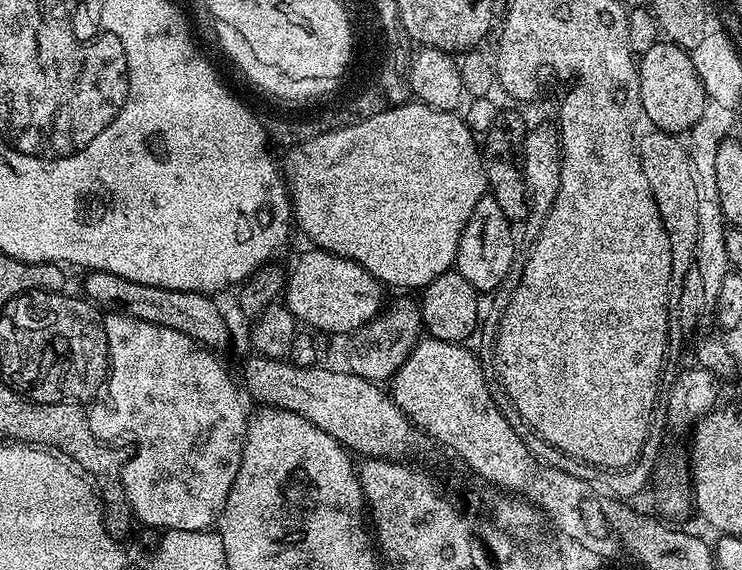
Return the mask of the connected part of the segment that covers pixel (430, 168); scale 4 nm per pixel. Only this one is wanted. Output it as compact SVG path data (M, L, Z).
M402 110L389 113L386 118L378 116L371 123L362 124L360 129L338 132L335 135L320 137L320 140L312 141L312 144L287 149L285 156L288 157L282 160L282 171L286 181L286 191L292 197L295 227L299 231L301 228L313 240L311 243L315 247L322 248L326 252L333 252L335 256L358 262L373 278L389 289L416 288L416 290L422 290L430 282L434 282L434 278L438 278L438 274L449 271L455 265L462 230L466 230L466 222L470 222L470 214L474 211L474 206L478 206L480 199L488 192L488 179L484 169L481 145L472 147L472 144L477 141L477 137L468 126L450 122L450 126L446 128L446 124L440 126L436 122L436 126L432 130L444 130L444 132L424 132L424 130L430 130L426 126L426 122L398 122L400 114L402 114Z

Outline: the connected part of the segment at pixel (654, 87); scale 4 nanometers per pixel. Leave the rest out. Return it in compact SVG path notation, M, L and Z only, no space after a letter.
M657 42L638 60L640 92L646 117L664 132L686 132L702 118L706 103L704 87L694 62L674 43Z

